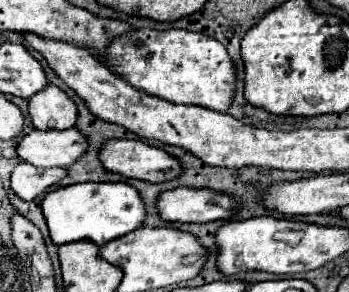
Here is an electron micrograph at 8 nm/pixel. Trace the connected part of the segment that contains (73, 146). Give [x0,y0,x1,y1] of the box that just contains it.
[19,129,87,167]

